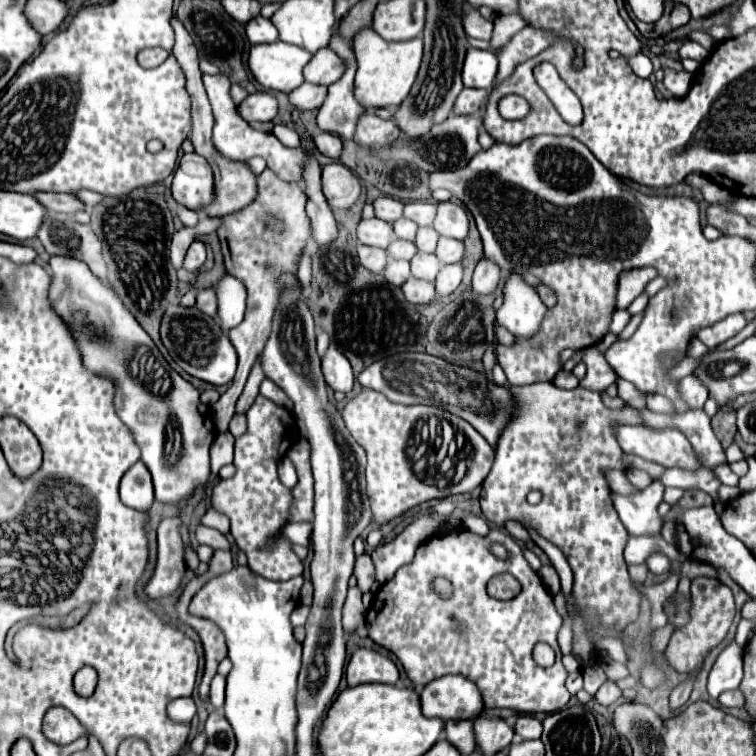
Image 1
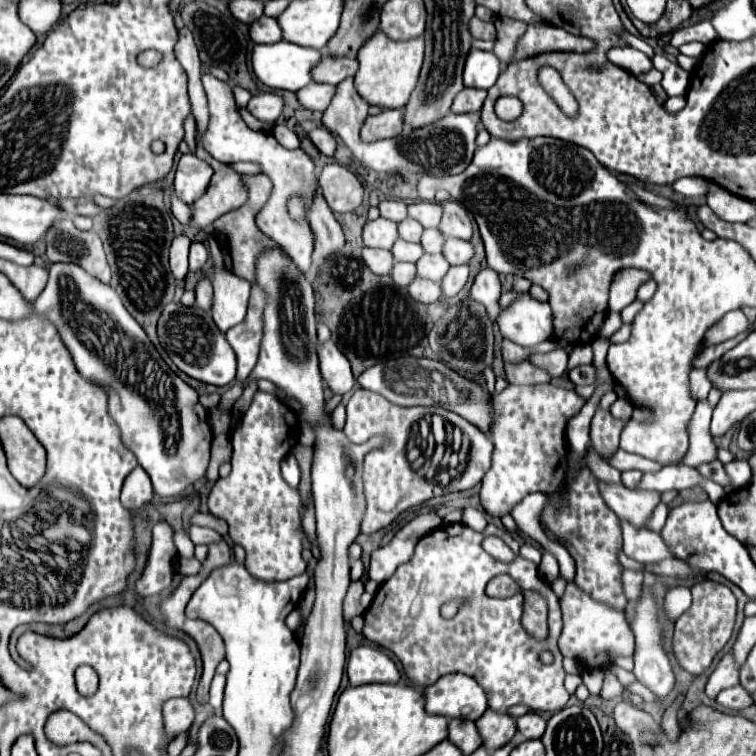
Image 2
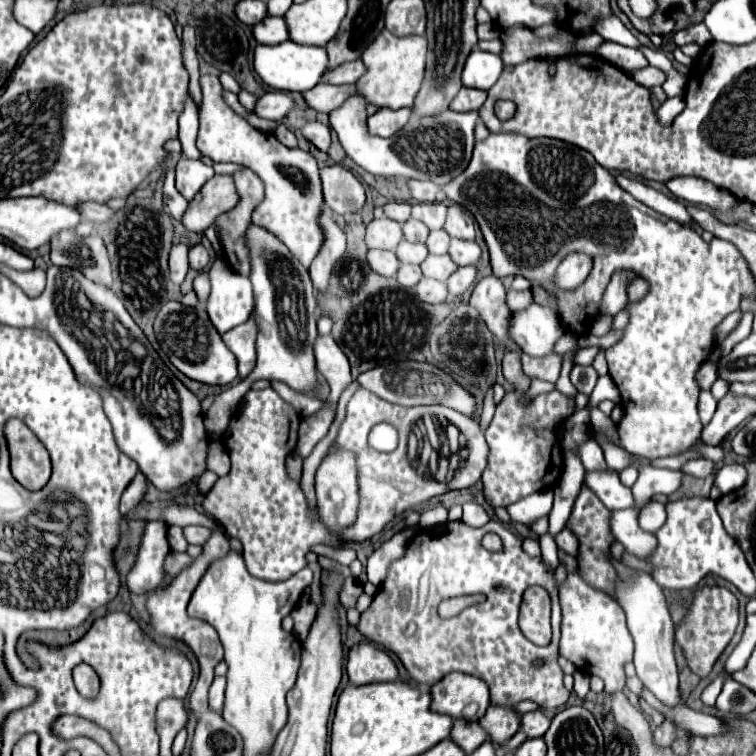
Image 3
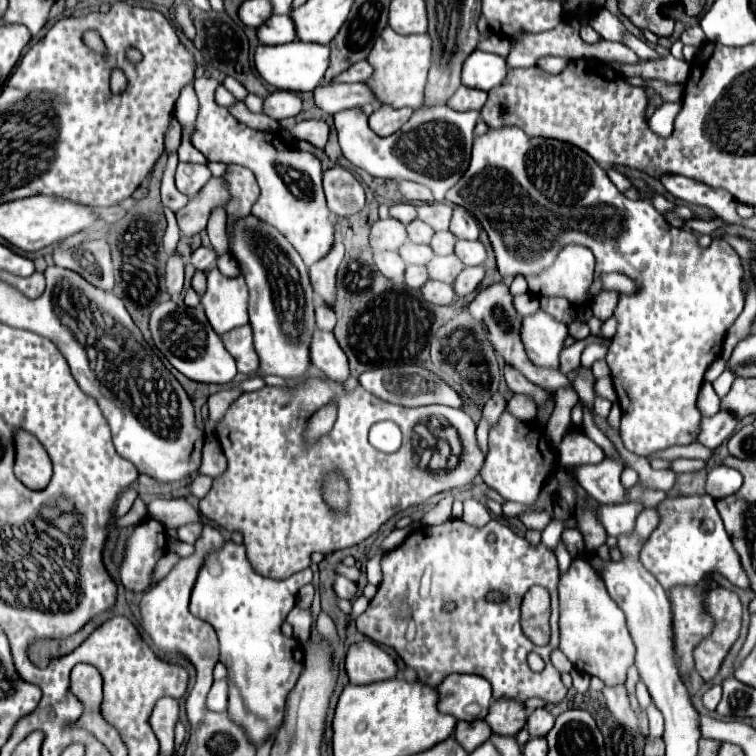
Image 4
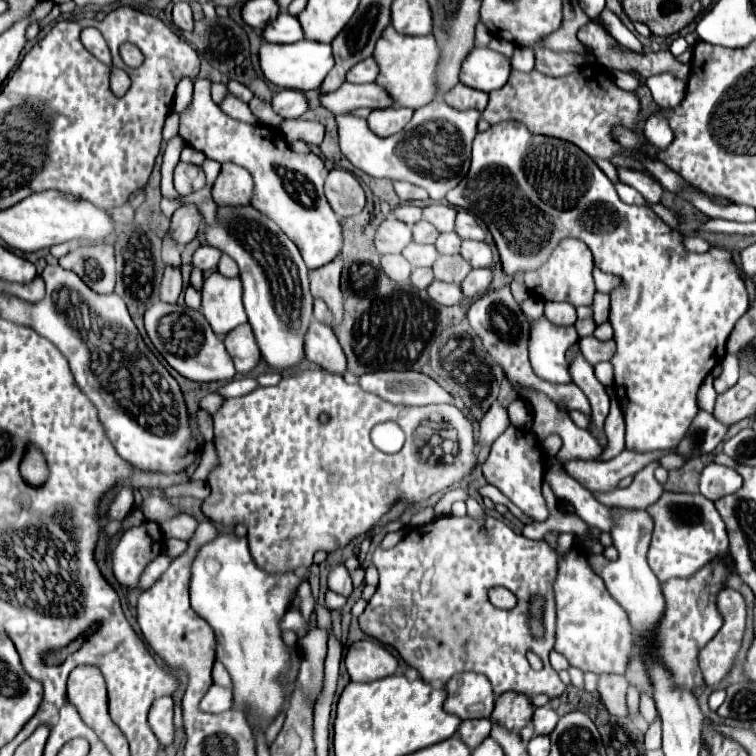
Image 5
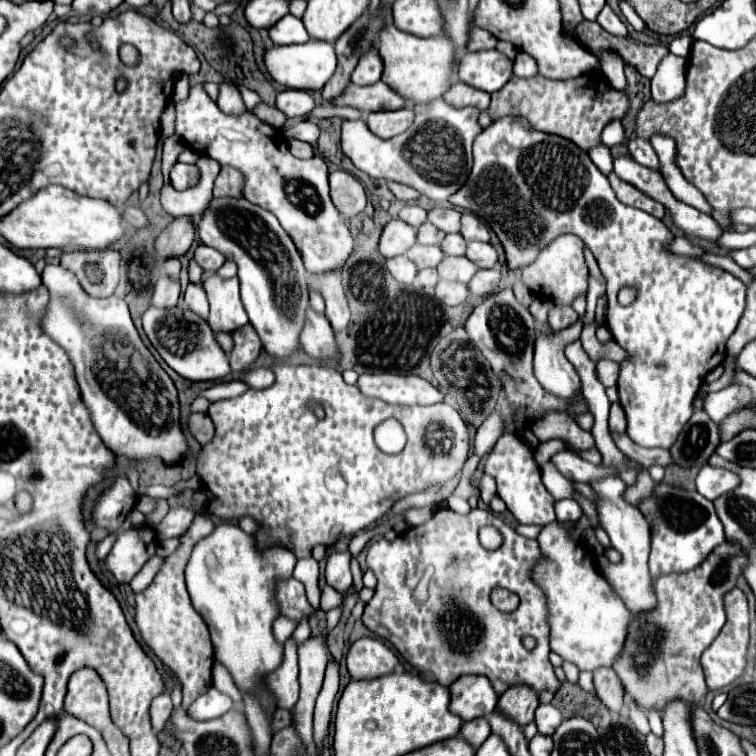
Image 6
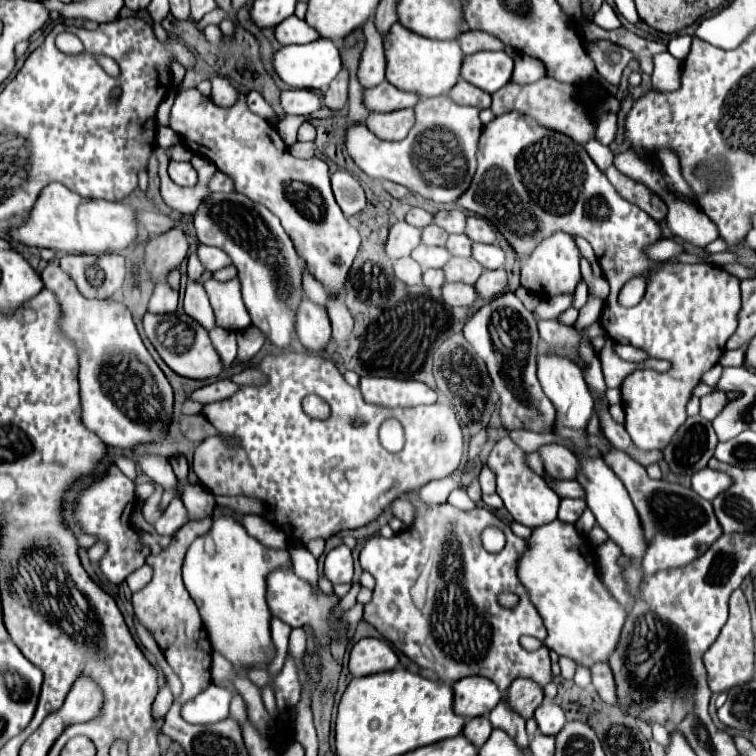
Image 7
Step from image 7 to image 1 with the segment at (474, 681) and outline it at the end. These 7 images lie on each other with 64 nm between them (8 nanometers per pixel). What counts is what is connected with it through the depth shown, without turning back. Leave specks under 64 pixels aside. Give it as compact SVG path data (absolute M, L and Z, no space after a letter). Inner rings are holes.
M464 676L432 680L420 694L424 716L442 720L474 720L484 708L478 688Z

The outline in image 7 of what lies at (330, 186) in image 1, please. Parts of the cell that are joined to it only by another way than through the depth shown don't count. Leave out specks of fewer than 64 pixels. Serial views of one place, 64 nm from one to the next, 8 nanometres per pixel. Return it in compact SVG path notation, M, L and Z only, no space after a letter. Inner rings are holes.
M338 170L330 176L330 180L332 180L334 198L336 198L336 202L342 208L346 218L364 210L366 194L364 194L360 182L354 176L350 176L346 170Z

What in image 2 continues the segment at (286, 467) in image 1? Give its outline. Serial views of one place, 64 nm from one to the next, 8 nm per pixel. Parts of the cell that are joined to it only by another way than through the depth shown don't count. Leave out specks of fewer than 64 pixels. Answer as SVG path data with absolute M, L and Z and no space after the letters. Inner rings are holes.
M288 454L284 460L282 460L282 476L284 480L288 480L288 484L292 484L294 488L298 486L300 482L300 468L296 464L296 458L292 454Z

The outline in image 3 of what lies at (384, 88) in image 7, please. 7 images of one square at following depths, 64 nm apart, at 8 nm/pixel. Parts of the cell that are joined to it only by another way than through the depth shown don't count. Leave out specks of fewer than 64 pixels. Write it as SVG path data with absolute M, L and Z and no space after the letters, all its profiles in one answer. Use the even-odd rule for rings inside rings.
M318 82L316 88L310 88L308 92L302 92L308 106L312 106L316 112L330 112L332 108L340 106L344 98L356 92L356 86L332 86L326 82Z

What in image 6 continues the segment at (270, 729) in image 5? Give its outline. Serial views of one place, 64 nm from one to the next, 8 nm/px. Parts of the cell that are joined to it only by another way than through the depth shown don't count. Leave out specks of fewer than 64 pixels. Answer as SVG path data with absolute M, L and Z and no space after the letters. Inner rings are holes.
M276 709L271 718L271 727L273 734L291 724L291 713L288 710Z

